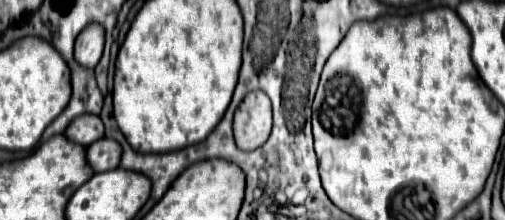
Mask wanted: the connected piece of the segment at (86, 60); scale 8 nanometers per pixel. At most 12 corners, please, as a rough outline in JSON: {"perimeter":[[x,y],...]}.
{"perimeter":[[88,25],[76,39],[74,59],[96,67],[104,49],[104,29]]}

